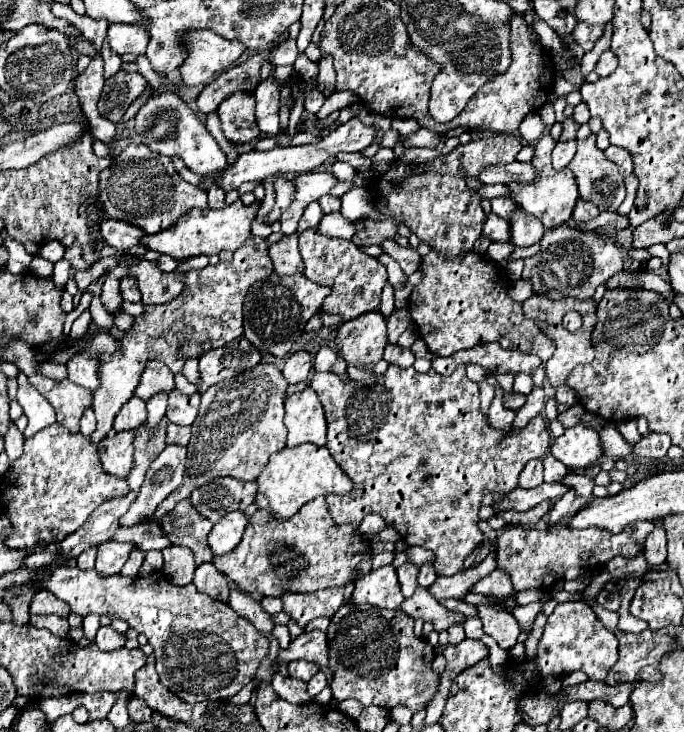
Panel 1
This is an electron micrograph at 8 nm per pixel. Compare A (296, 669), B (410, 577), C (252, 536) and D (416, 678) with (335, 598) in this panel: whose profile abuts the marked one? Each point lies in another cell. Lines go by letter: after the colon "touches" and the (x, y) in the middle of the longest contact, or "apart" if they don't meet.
A: apart
B: apart
C: touches (315, 590)
D: touches (340, 607)

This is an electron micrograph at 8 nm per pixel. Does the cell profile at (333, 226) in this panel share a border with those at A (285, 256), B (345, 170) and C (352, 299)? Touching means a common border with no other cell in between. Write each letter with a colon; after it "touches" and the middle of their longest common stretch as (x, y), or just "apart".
A: apart
B: apart
C: touches (331, 237)

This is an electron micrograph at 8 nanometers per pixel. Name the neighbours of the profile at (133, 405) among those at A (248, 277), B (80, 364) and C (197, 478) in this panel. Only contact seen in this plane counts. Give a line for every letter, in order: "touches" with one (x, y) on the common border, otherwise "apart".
A: touches (120, 409)
B: apart
C: apart

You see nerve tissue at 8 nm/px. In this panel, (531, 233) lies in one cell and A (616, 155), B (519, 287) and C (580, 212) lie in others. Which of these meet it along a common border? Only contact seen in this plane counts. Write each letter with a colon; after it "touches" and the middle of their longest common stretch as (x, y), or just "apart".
A: apart
B: apart
C: apart

